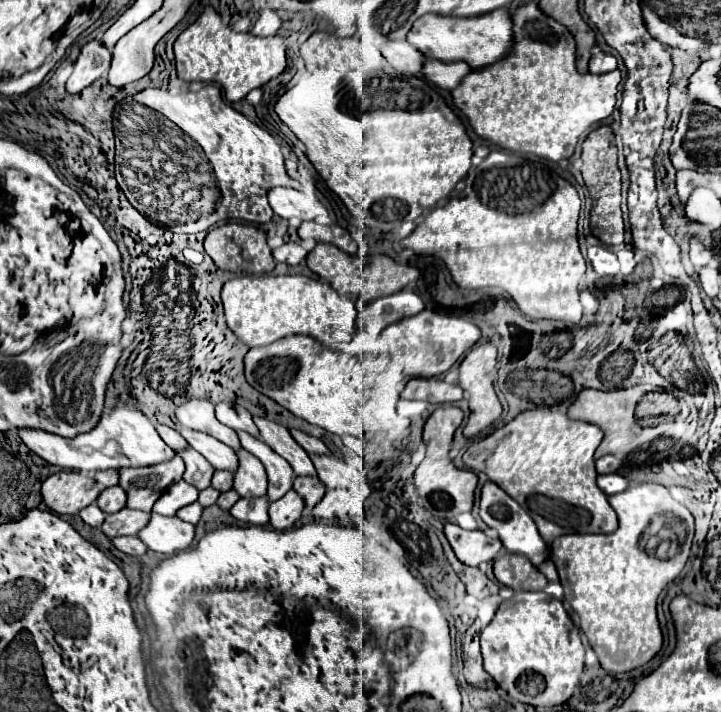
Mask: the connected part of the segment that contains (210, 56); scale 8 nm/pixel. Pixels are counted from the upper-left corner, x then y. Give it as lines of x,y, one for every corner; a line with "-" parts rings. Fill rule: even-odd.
208,8
202,16
186,28
174,42
178,78
186,82
216,82
224,88
228,102
242,100
250,90
264,86
268,80
280,76
286,68
286,46
282,36
254,36
250,32
238,34
220,22
220,16

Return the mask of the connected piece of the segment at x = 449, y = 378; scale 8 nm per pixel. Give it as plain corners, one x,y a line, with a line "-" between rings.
468,350
463,356
460,356
458,361
455,362
444,374
430,378
440,378
440,380
444,380
446,384
458,384
458,386
460,386
460,370
458,370
458,368
460,368
460,362
466,358
466,354
468,354
468,352
470,352
470,350

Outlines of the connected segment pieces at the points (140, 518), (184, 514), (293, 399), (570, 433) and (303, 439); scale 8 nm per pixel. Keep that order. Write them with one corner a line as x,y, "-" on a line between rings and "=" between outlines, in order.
124,508
124,510
116,512
116,514
106,516
100,530
106,536
116,538
116,536
124,536
124,534
136,534
138,530
142,530
146,526
146,522
150,522
150,512
=
194,502
194,504
190,504
190,506
184,506
184,508
180,508
178,510
178,518
182,518
182,520
186,520
186,522
192,522
192,524
196,524
198,520
200,520
200,516
202,516
202,506
198,506
198,502
=
384,330
375,342
367,337
366,347
369,353
378,355
376,360
381,361
380,364
362,360
346,362
338,352
330,348
322,350
322,344
310,336
286,336
274,344
248,350
244,358
246,380
252,388
274,398
294,416
310,424
338,436
352,434
360,440
368,440
374,432
392,426
396,418
396,400
410,378
402,374
400,366
388,366
399,346
396,342
388,342
=
548,406
520,412
512,422
502,428
502,436
482,438
474,442
464,454
464,466
484,472
492,482
502,486
522,508
534,518
544,542
550,546
562,534
610,534
618,528
618,516
608,502
608,496
596,484
594,450
602,442
602,430
594,424
570,420
566,414
=
290,430
290,434
294,436
294,440
296,440
308,454
332,454
332,452
328,450
328,446
326,446
322,440
314,438
314,436
308,436
308,434
300,432
300,430

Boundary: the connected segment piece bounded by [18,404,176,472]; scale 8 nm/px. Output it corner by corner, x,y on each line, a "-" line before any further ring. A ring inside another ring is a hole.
124,404
114,406
108,414
102,414
98,426
86,434
78,434
76,438
62,438
56,434
46,434
44,430
18,430
22,442
34,450
46,462
68,470
80,472
98,472
108,468
128,468
128,466
154,466
166,460
172,460
176,452
162,442
150,418
138,408
130,408

